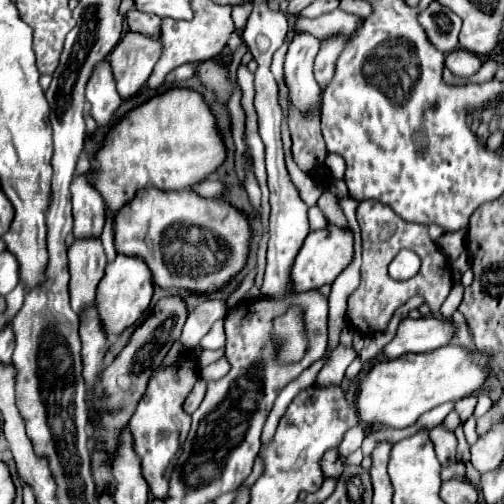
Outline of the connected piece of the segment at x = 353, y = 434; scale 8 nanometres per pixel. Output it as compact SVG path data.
M361 424L353 426L353 428L343 436L343 442L341 442L339 448L337 448L337 450L339 450L339 456L347 458L347 456L353 454L357 448L361 448L363 438L365 438L365 430L363 430L363 426L361 426Z

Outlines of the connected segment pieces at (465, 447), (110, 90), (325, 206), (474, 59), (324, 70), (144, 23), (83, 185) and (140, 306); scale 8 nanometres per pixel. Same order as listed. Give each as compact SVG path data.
M461 426L455 430L455 436L459 440L459 446L457 446L457 462L467 464L469 462L469 444L467 444L467 440L463 436L463 428Z
M107 58L93 68L93 76L89 78L89 84L85 86L85 98L91 102L91 116L99 126L109 126L115 110L121 104L121 96L117 96L115 80L109 68Z
M325 190L325 192L321 194L317 206L325 212L325 216L327 216L327 220L329 220L331 224L337 224L337 226L339 226L339 220L345 220L345 216L343 216L343 212L341 212L341 208L339 208L339 198L337 198L335 194L331 194L329 190Z
M457 48L457 52L449 52L449 56L445 56L445 66L457 74L457 76L473 76L481 64L487 60L487 56L473 56L473 52L465 52L463 48Z
M335 34L335 36L329 36L329 38L321 40L319 52L317 52L315 64L313 64L313 74L315 74L317 84L321 84L321 90L325 90L325 86L333 78L337 56L341 54L341 48L345 48L345 44L351 40L351 36L353 34L349 34L349 36Z
M129 12L127 14L127 24L131 32L145 34L149 38L157 38L159 32L159 18L151 14L141 14L141 12Z
M81 174L71 182L73 194L73 236L79 238L99 238L105 226L105 202L101 194L87 182Z
M119 254L105 268L105 276L97 286L97 308L101 308L101 320L105 320L105 334L119 336L125 328L133 326L149 308L153 296L153 280L147 264L141 258L129 258Z

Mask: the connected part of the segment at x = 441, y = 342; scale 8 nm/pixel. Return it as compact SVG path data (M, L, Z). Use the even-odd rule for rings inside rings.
M425 316L421 320L405 318L399 324L393 340L383 346L383 356L391 360L407 352L415 352L415 354L431 352L449 344L453 336L455 336L453 320L435 318L435 316Z

